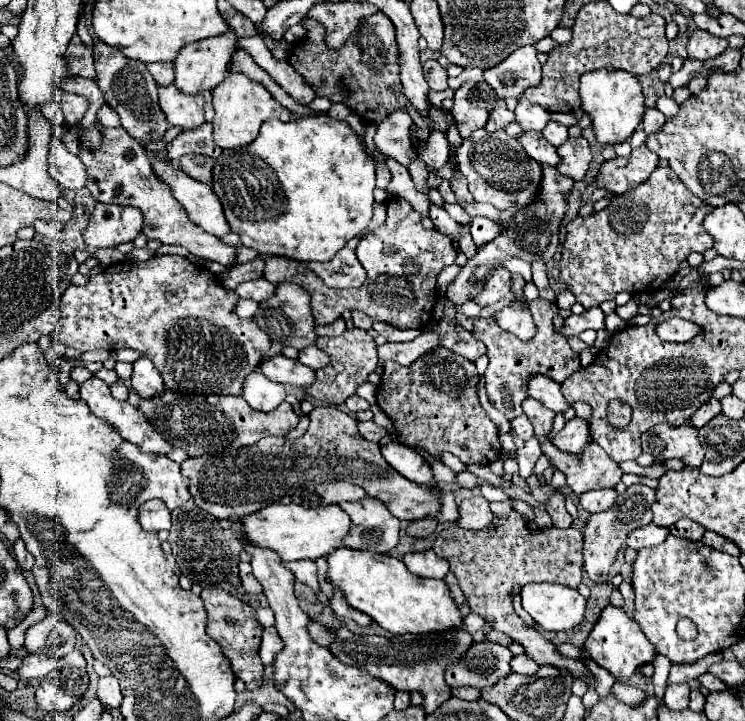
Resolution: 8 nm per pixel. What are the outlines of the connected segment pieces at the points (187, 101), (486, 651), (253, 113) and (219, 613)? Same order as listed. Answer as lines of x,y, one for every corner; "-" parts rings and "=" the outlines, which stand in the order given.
173,84
159,88
159,106
171,126
183,130
195,130
205,122
203,116
203,96
183,96
=
481,642
473,644
469,652
447,668
447,684
489,688
511,674
513,652
507,646
=
229,74
215,90
213,90
213,138
219,148
243,148
251,144
259,136
259,128
269,118
283,120
291,116
287,108
283,108
261,84
249,80
245,74
=
203,588
201,600
207,610
207,634
223,646
225,656
231,660
231,668
237,678
241,678
247,684
247,690
257,690
263,684
263,664
259,658
259,646
261,646
261,634
259,622
253,618
253,608
235,596
227,594
219,588

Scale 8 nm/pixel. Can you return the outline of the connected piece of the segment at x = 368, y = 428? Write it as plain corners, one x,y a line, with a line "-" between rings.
373,420
359,422
359,432
361,432
361,436
363,436
365,440
369,440
369,442
379,442
381,438
387,436
387,430
381,428
381,426
377,426

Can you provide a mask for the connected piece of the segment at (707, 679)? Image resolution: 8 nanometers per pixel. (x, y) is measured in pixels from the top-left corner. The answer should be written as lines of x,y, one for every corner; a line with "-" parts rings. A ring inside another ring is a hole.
703,674
701,678
699,678
699,682
705,686
705,688
709,688
711,692
723,692
723,690
727,690
729,686
723,682
723,680
719,680
717,676
713,676
713,674

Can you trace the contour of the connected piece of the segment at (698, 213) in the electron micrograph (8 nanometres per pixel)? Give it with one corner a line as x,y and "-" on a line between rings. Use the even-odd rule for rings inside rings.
657,168
631,192
613,196
609,206
601,212
595,212
587,218
577,216
567,224
567,236
559,262
559,280
575,294
577,302
587,308
599,306
605,300
613,300
619,292
629,292
635,296
647,290
659,290
691,252
705,252
713,248
713,236
703,228
703,220
711,210
713,206
687,190
687,186
675,176
675,172
671,172
671,168

